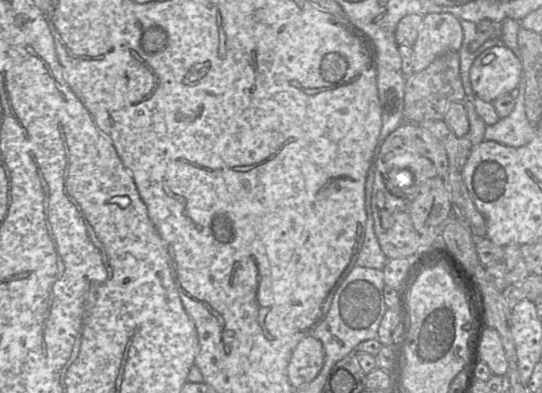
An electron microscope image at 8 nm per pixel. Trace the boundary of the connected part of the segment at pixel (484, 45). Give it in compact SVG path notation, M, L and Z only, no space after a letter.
M459 19L463 29L463 43L458 51L460 57L460 75L466 95L474 97L471 87L469 70L474 60L488 48L503 44L502 37L490 39L478 30L478 24L472 21Z

